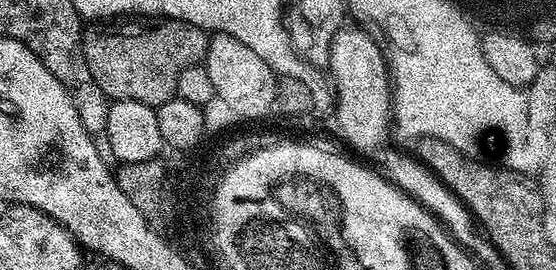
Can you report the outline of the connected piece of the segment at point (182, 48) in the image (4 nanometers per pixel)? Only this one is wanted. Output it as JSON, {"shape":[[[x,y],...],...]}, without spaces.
{"shape":[[[160,17],[93,21],[81,32],[81,48],[87,69],[91,69],[91,77],[95,77],[106,97],[110,101],[139,101],[154,109],[176,96],[179,73],[198,66],[204,60],[209,40],[210,36],[202,27]]]}

